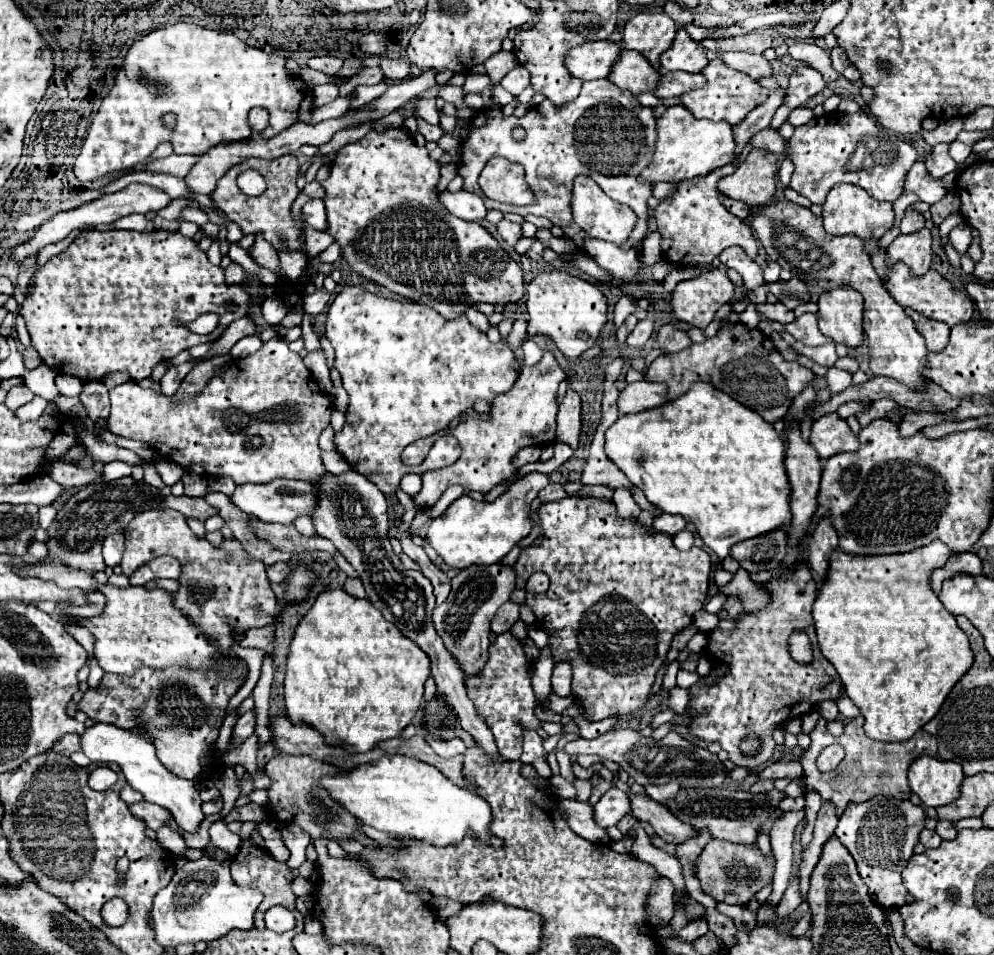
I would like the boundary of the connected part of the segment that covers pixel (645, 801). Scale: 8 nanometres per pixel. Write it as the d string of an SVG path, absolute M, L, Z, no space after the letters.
M618 780L614 786L618 786L620 790L624 790L628 794L630 808L632 808L630 814L636 820L648 822L664 842L680 844L680 842L688 840L690 836L696 836L696 832L692 828L686 828L686 824L682 824L680 820L674 820L674 816L670 816L670 812L666 812L666 808L662 808L662 804L654 802L646 794L632 794L630 786L622 780Z

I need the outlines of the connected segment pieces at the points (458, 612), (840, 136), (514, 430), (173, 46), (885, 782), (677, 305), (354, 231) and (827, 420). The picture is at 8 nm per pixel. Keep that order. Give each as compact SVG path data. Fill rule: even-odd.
M492 564L490 568L466 568L462 570L456 578L452 578L452 592L448 596L448 600L440 606L434 608L432 614L432 622L436 626L436 632L440 634L440 638L444 640L446 650L456 658L460 670L466 676L476 676L482 672L484 664L488 662L488 636L490 636L490 620L494 616L494 612L510 600L510 592L514 590L514 570L502 564Z
M864 110L856 114L830 112L798 126L788 140L786 154L794 164L790 188L806 196L812 204L824 204L832 186L850 182L864 188L876 200L894 202L904 190L906 172L918 160L914 146L878 128Z
M544 352L542 362L538 366L524 366L522 372L520 372L520 376L518 376L518 380L516 380L516 384L508 392L498 394L494 398L492 408L488 412L478 414L478 416L464 416L458 422L458 426L450 430L450 434L456 436L456 440L462 444L462 456L460 456L460 460L454 462L448 468L440 468L440 470L432 470L432 472L422 474L422 490L412 498L414 506L418 510L432 508L438 502L438 498L442 496L442 492L448 486L452 486L452 484L460 484L462 488L486 494L494 486L498 486L502 482L508 482L508 480L514 480L516 474L518 474L518 468L512 466L512 460L516 458L516 454L518 454L520 448L554 444L552 442L556 438L556 404L554 404L554 398L556 398L558 384L562 380L564 380L564 370L556 364L556 358L552 356L552 352Z
M186 22L170 24L142 36L130 46L112 90L102 100L102 106L92 120L82 152L76 158L74 174L80 182L88 182L110 172L132 170L142 164L160 142L170 142L176 154L204 154L222 142L250 138L252 130L246 118L256 106L268 110L270 124L262 132L262 138L272 138L296 122L310 122L310 114L314 110L312 90L298 76L286 70L286 58L282 56L266 54L228 32L214 32ZM168 112L176 116L174 128L166 128L162 124L162 116Z
M862 716L850 720L840 738L834 738L828 732L826 722L820 718L814 732L810 734L810 738L812 738L812 746L808 748L808 752L804 752L800 756L800 764L804 768L806 792L818 792L822 800L832 802L838 816L842 816L848 802L858 804L858 802L866 802L874 796L890 796L890 798L908 800L910 798L910 788L908 788L908 768L910 768L910 764L920 756L936 756L936 750L938 750L938 742L934 740L934 736L930 736L924 730L918 732L918 736L914 736L906 742L896 742L896 744L870 740L864 734L864 728L862 728ZM834 742L840 744L846 750L846 758L842 760L842 764L834 772L820 774L818 768L816 768L816 758L822 752L822 748L826 748Z
M726 266L704 272L698 278L684 280L674 288L670 298L672 314L678 322L688 322L696 328L706 328L716 310L730 302L734 296L734 284L726 274Z
M392 128L384 134L370 130L362 140L340 148L330 168L330 178L322 182L326 188L328 234L342 246L342 256L358 274L412 302L434 308L448 320L454 318L454 302L464 306L474 306L476 302L504 306L524 296L526 280L522 268L500 248L490 232L474 222L450 216L438 204L436 184L440 180L440 164L428 156L426 148L418 148L404 128Z
M824 414L822 418L814 420L810 444L816 448L820 458L830 458L838 452L858 450L856 434L848 428L844 420L838 418L838 414Z

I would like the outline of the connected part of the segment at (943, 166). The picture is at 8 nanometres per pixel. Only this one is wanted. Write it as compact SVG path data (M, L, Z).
M936 144L932 148L932 152L926 158L926 170L930 172L932 178L944 178L946 174L954 172L958 166L952 160L952 156L948 154L948 146L950 144Z

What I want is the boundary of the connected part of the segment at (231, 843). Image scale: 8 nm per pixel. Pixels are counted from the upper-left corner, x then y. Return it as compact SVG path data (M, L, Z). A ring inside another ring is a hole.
M223 819L212 823L209 828L209 835L212 846L214 846L214 848L218 848L220 852L224 852L226 856L228 856L228 854L236 854L236 852L238 852L240 836L232 834L232 832L228 830Z

